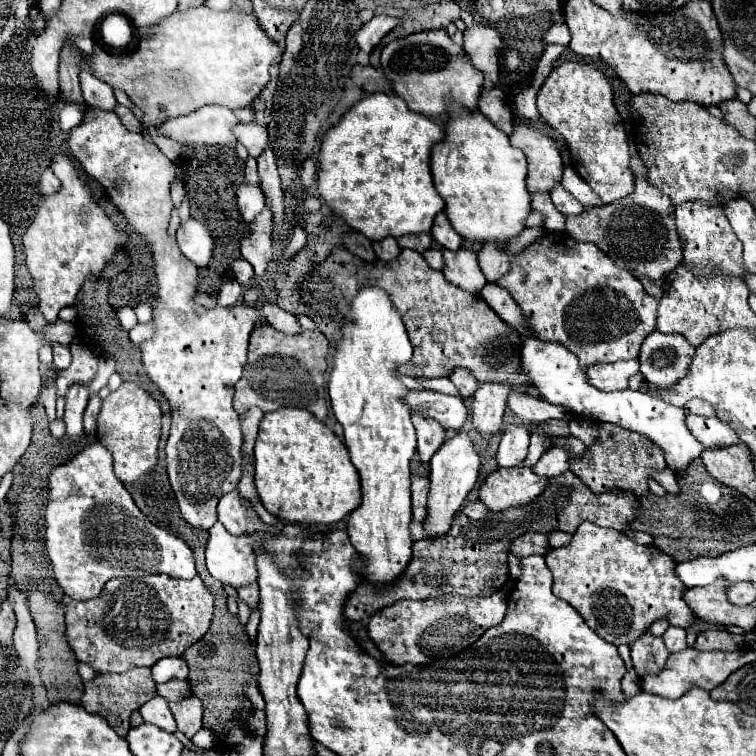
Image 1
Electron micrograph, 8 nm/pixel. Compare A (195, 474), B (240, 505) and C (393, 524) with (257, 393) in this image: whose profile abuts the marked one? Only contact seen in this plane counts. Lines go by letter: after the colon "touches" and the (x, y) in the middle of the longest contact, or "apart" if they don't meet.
A: touches (247, 356)
B: apart
C: touches (326, 377)

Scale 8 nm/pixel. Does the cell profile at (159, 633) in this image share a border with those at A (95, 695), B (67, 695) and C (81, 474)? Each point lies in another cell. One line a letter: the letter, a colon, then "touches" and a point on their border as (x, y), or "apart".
A: touches (123, 671)
B: touches (65, 636)
C: touches (134, 576)

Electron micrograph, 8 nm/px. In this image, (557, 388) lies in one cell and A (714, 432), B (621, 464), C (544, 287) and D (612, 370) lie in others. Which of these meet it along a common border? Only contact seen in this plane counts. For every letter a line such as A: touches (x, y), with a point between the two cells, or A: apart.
A: touches (692, 434)
B: touches (642, 435)
C: touches (562, 345)
D: touches (598, 388)

